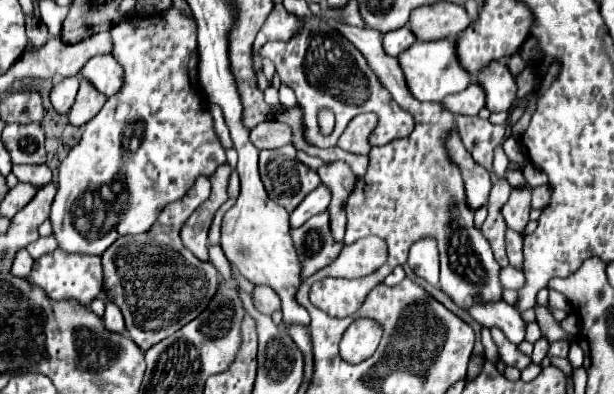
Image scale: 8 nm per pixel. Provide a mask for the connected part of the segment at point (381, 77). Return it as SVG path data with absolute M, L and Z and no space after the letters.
M343 22L333 26L345 36L369 62L377 80L387 88L393 100L415 118L415 130L409 138L393 140L385 146L375 146L369 152L369 166L347 198L347 232L345 244L353 244L365 236L379 236L389 246L389 260L369 276L363 278L323 278L311 286L311 302L319 310L345 318L353 316L365 300L365 294L383 282L395 268L407 262L409 248L421 238L435 238L441 256L441 288L461 308L473 302L489 302L501 298L503 286L499 282L499 264L493 258L489 240L473 222L473 208L467 204L463 176L457 164L449 160L447 138L455 130L455 116L439 102L420 102L413 98L405 82L397 58L385 54L381 32L373 28L355 28Z

